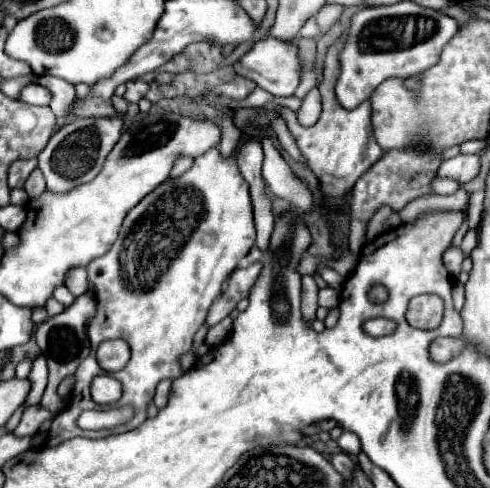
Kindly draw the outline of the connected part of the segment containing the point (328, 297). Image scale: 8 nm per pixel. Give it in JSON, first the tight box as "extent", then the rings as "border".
{"extent":[319,287,339,309],"border":[[[325,287],[319,291],[319,307],[335,309],[337,305],[339,305],[339,291],[335,291],[331,287]]]}

